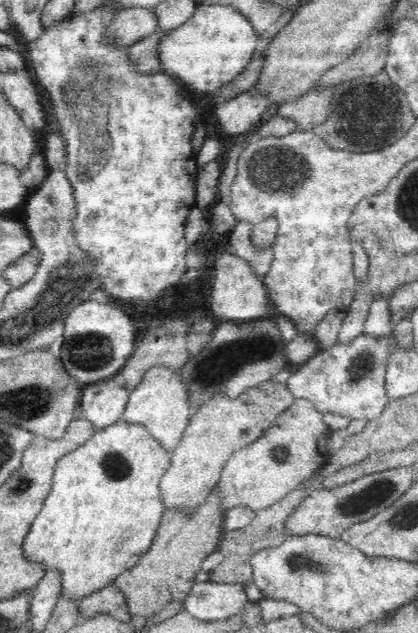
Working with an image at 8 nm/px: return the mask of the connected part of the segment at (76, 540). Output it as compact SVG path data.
M120 419L114 422L112 426L106 426L103 430L96 431L88 442L79 446L76 450L70 451L56 463L51 491L48 493L38 517L34 519L32 526L30 526L30 532L28 532L24 540L24 557L32 562L42 564L46 571L61 570L63 589L61 596L64 598L80 601L88 594L102 590L103 587L106 587L110 582L118 578L120 574L136 566L139 559L150 549L165 514L165 506L162 504L162 500L160 500L160 486L158 486L158 482L160 482L164 470L170 466L170 463L171 451L166 450L144 426L126 424L125 420Z

